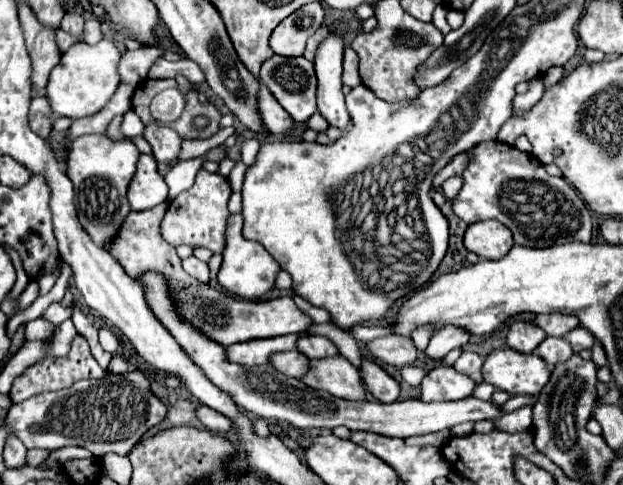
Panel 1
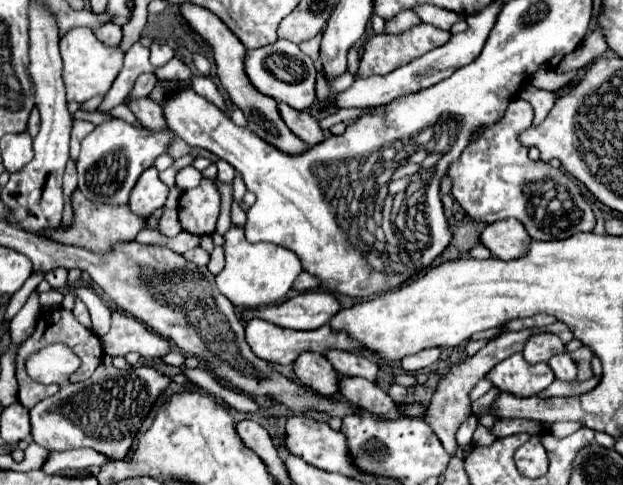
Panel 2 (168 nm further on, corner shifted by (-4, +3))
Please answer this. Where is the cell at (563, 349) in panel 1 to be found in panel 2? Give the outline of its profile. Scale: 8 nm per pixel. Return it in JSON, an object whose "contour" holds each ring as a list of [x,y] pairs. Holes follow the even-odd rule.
{"contour":[[[564,352],[564,354],[554,354],[550,360],[548,360],[552,372],[556,374],[558,380],[572,380],[576,378],[576,364],[572,362],[570,354]]]}

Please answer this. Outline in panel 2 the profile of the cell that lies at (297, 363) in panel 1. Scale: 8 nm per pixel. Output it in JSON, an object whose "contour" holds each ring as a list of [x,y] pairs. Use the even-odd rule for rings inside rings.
{"contour":[[[300,354],[300,358],[296,358],[294,362],[294,374],[304,386],[316,390],[318,394],[334,396],[338,392],[338,372],[328,364],[322,354]]]}

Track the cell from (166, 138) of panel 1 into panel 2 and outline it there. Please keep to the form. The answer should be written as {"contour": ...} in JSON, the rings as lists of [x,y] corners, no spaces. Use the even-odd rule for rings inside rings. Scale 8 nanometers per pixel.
{"contour":[[[150,98],[134,100],[134,102],[130,102],[128,108],[136,114],[136,118],[138,118],[146,128],[150,128],[150,130],[168,130],[168,124],[164,122],[164,112],[162,112],[162,108],[160,108],[156,102],[152,102]]]}

